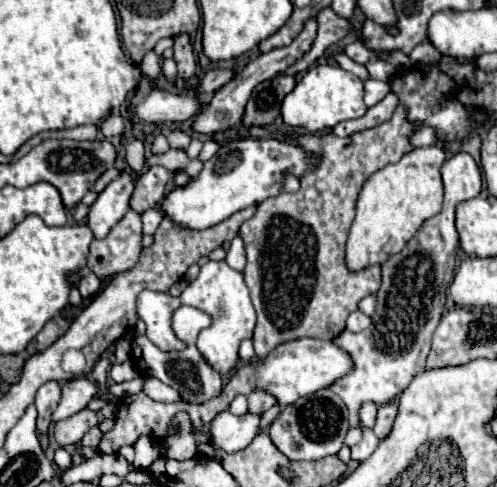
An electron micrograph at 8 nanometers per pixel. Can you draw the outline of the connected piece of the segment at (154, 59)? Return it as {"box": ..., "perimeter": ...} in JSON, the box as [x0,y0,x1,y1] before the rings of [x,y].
{"box":[140,50,160,78],"perimeter":[[[154,50],[146,52],[146,54],[144,54],[144,58],[142,58],[142,62],[140,62],[140,68],[142,68],[142,72],[146,72],[150,78],[158,78],[158,74],[160,74],[158,54],[156,54]]]}

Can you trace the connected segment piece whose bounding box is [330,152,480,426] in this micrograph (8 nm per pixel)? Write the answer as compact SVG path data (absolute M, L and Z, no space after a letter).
M458 152L442 166L444 180L444 206L442 212L428 220L428 224L436 226L440 234L440 248L428 250L420 240L414 252L416 260L410 260L406 248L400 260L400 254L390 256L382 264L382 284L376 292L376 312L372 316L372 324L358 334L340 334L334 338L334 344L346 350L354 362L354 368L330 384L330 390L336 392L350 410L350 426L358 426L358 408L362 402L386 404L396 398L416 376L416 372L424 370L426 356L430 352L432 334L442 318L444 310L444 290L450 286L454 278L456 264L456 248L458 248L458 232L454 226L456 206L480 194L480 170L470 154Z

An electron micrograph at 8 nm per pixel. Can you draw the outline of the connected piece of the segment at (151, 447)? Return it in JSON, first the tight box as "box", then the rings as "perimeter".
{"box":[134,436,162,470],"perimeter":[[[140,436],[134,444],[134,450],[136,450],[136,458],[134,458],[136,470],[148,468],[148,464],[152,464],[152,460],[156,460],[156,456],[162,456],[160,446],[154,440],[150,440],[148,436]]]}

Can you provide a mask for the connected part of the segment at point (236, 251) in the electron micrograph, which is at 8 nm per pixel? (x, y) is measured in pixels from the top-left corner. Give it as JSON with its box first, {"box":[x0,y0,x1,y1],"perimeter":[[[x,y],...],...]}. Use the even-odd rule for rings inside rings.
{"box":[226,236,246,272],"perimeter":[[[236,236],[236,238],[232,240],[232,246],[230,246],[228,256],[226,256],[226,262],[228,262],[234,270],[238,270],[238,272],[244,270],[246,252],[244,252],[244,244],[242,244],[242,238],[240,238],[240,236]]]}

